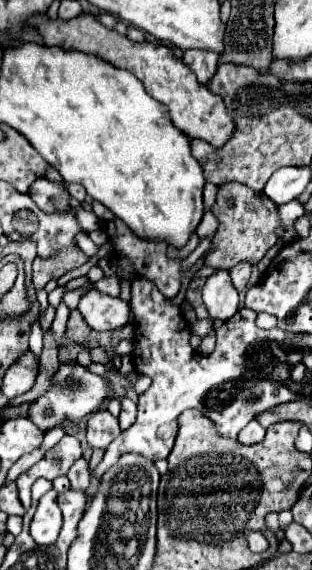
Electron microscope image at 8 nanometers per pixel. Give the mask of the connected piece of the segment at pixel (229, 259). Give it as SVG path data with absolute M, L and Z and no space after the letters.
M238 182L222 184L218 190L218 200L212 206L212 212L218 218L220 226L218 226L218 232L212 240L214 252L208 254L204 260L206 266L230 270L232 266L236 266L240 262L258 264L264 258L264 254L278 240L274 234L274 230L280 228L278 206L266 194L256 194L244 184L238 184Z

